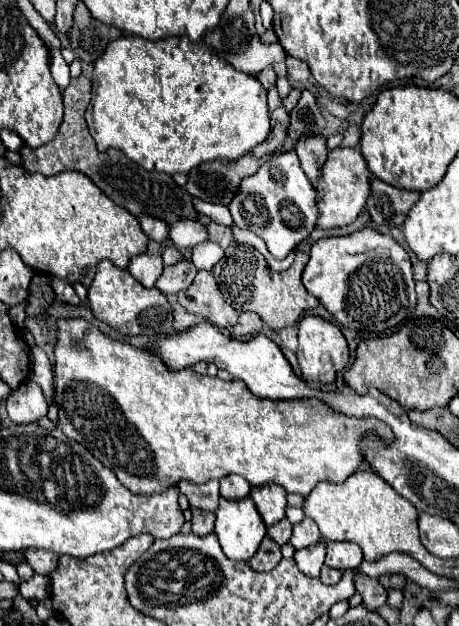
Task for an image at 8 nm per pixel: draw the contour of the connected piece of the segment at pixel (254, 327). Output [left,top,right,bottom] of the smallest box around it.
[233,313,263,337]

